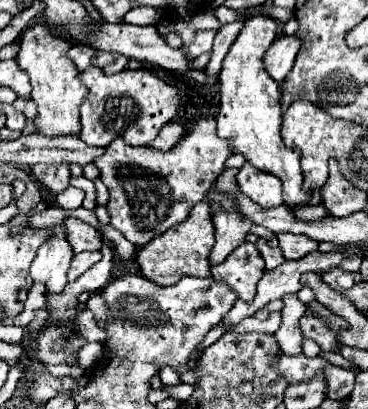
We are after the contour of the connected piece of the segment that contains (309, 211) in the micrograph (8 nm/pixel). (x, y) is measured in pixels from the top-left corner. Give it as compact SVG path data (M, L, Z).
M322 205L296 206L292 210L298 220L306 220L306 222L316 222L326 216L326 210L322 208Z

